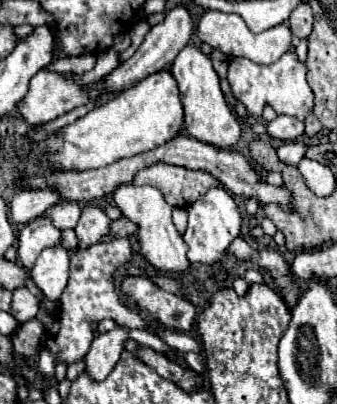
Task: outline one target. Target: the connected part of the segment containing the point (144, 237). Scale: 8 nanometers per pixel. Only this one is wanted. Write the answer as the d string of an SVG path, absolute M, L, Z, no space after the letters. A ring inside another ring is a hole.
M126 184L126 186L118 186L114 192L114 202L116 206L122 210L122 214L134 222L138 226L138 244L140 244L140 252L144 256L144 260L158 272L162 274L176 274L182 276L192 268L192 262L188 260L188 246L182 240L180 232L176 230L176 226L172 224L172 208L166 204L166 200L162 198L160 190L152 188L152 186L134 186L134 184Z

